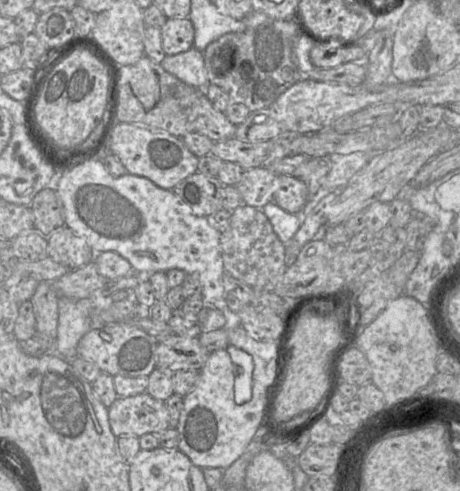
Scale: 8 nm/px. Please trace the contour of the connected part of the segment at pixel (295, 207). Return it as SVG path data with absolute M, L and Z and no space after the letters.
M279 175L274 202L291 214L299 214L309 200L307 185L299 178L289 175Z

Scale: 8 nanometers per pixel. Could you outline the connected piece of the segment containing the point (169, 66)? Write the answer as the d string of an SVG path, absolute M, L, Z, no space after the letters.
M194 47L177 55L167 55L160 65L165 71L194 88L204 90L209 85L203 52Z

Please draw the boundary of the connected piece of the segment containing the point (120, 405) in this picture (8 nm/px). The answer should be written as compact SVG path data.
M147 392L117 398L108 408L110 428L115 437L158 434L169 428L165 402L152 398Z

